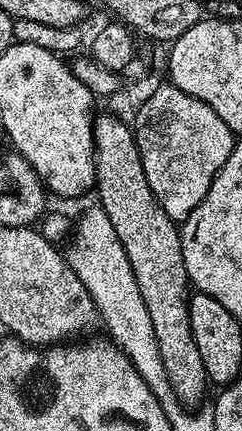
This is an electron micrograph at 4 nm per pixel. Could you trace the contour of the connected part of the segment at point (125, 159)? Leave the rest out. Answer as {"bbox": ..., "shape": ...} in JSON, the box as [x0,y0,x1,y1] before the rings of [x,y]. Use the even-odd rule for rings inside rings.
{"bbox":[93,114,209,405],"shape":[[[98,114],[93,120],[93,154],[95,155],[95,195],[98,195],[99,206],[105,210],[111,221],[111,229],[115,229],[115,237],[123,245],[127,253],[127,261],[131,261],[131,273],[135,273],[135,281],[139,285],[139,293],[143,297],[143,305],[147,305],[147,313],[151,313],[151,326],[155,328],[155,341],[159,344],[159,357],[163,357],[163,369],[167,369],[167,377],[171,381],[171,389],[179,402],[186,405],[197,405],[205,395],[205,387],[209,383],[207,373],[203,369],[203,357],[199,357],[199,345],[195,345],[195,337],[191,333],[191,317],[189,316],[189,296],[191,284],[187,265],[183,265],[183,249],[181,248],[181,232],[167,213],[163,213],[163,205],[151,193],[151,185],[147,185],[147,173],[143,173],[143,161],[137,148],[137,136],[132,126],[125,123],[117,115]]]}

